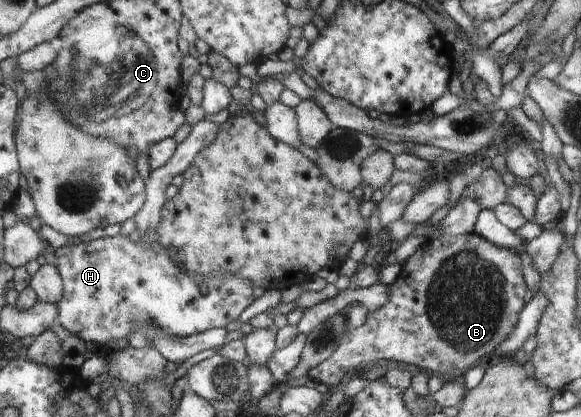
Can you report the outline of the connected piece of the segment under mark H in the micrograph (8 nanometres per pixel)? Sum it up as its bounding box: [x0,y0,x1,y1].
[55,234,254,348]

